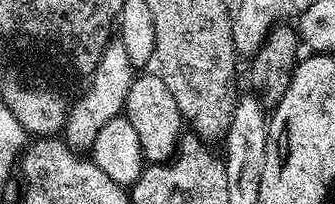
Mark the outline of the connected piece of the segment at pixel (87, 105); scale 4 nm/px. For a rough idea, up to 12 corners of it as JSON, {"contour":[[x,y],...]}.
{"contour":[[118,41],[70,104],[61,138],[90,152],[97,133],[122,116],[137,71]]}

